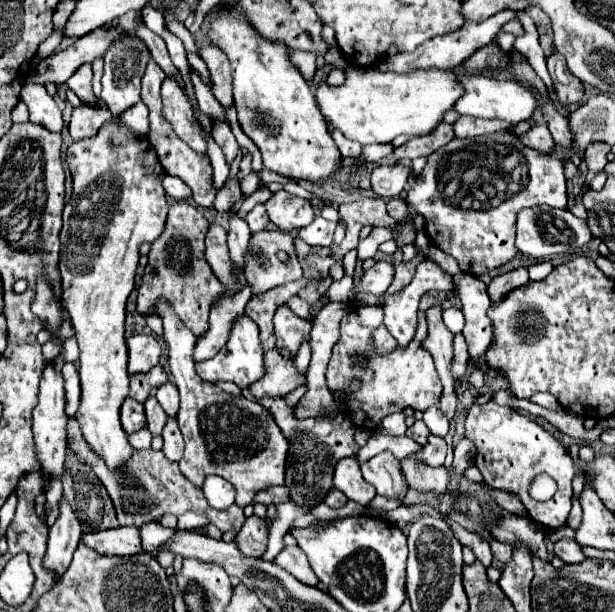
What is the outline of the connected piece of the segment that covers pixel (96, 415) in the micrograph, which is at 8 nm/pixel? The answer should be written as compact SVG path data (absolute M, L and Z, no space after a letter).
M111 119L109 123L105 123L99 133L91 139L81 139L81 141L75 141L69 149L67 149L67 163L69 163L69 169L71 169L71 175L73 175L73 195L71 199L67 201L65 209L63 209L63 229L61 229L61 259L59 259L59 273L61 273L61 279L63 279L63 305L65 309L69 311L69 319L73 323L73 329L75 329L75 339L79 343L79 377L81 377L81 405L77 409L77 415L75 419L79 421L81 425L81 433L85 437L85 441L89 443L89 447L105 461L105 465L111 469L111 471L117 471L121 469L133 455L133 445L127 441L127 433L121 429L121 401L125 401L125 397L129 395L129 371L127 371L127 345L125 345L125 305L127 305L127 297L129 293L133 291L135 287L135 271L137 271L137 265L139 265L139 247L141 243L145 241L155 241L163 227L165 227L165 219L167 219L167 211L169 211L169 205L167 205L167 195L165 195L165 189L161 185L161 177L165 177L163 169L161 169L161 163L157 159L157 153L155 149L151 147L149 139L147 137L133 137L133 133L125 133L125 129L121 129L117 125L117 119Z

